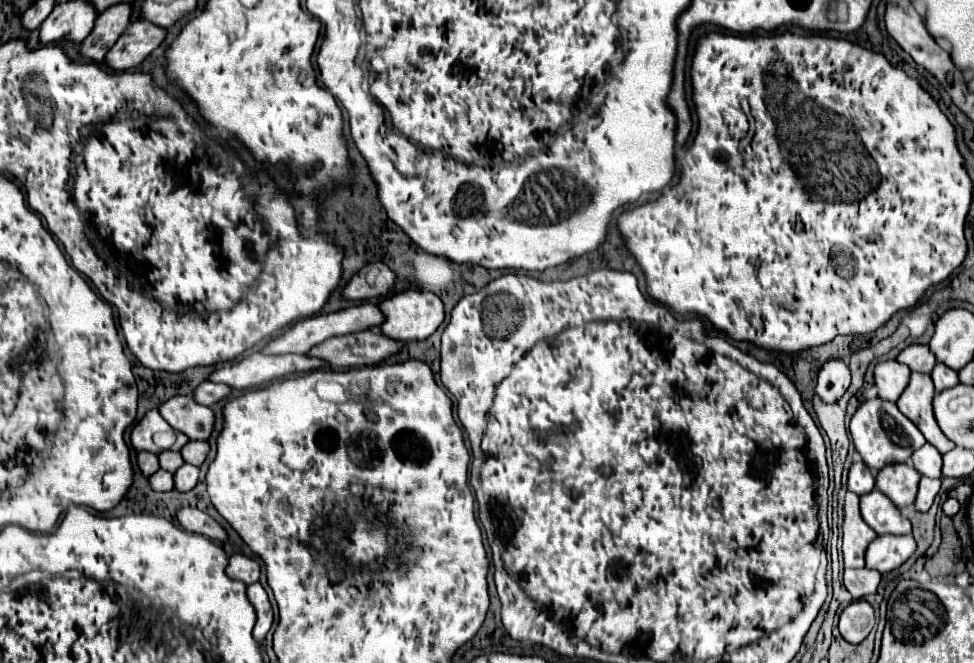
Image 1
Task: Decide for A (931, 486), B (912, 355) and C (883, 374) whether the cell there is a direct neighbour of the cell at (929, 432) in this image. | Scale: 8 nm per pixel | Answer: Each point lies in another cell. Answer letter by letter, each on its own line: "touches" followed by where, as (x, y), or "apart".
A: apart
B: touches (921, 372)
C: touches (904, 389)

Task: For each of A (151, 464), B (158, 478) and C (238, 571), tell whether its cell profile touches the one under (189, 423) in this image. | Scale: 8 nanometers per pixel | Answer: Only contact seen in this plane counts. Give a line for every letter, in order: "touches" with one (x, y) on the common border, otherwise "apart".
A: apart
B: apart
C: apart

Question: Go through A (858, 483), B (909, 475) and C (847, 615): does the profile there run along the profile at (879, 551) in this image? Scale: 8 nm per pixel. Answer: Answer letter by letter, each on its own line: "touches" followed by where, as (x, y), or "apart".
A: apart
B: apart
C: apart

